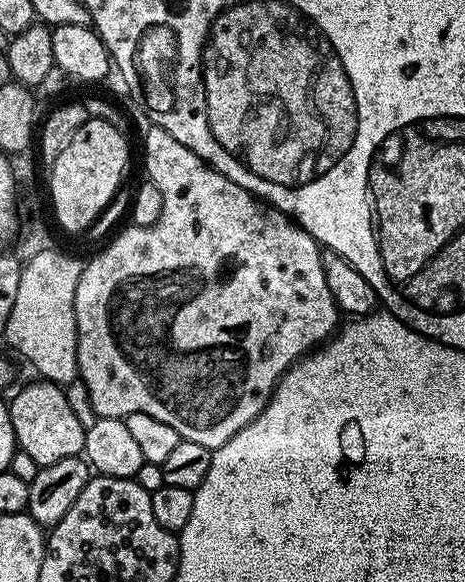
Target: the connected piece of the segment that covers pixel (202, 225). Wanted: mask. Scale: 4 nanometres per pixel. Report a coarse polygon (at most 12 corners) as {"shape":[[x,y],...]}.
{"shape":[[160,126],[75,293],[95,418],[214,452],[341,311],[309,231]]}

